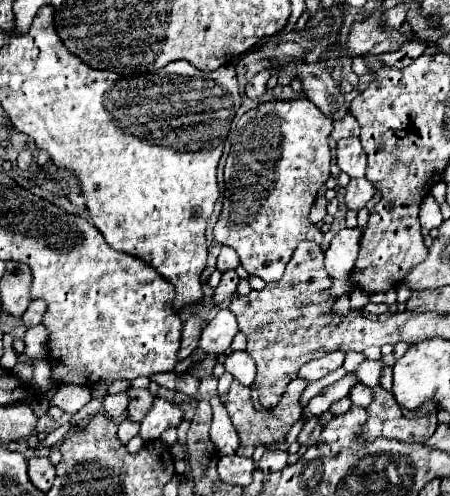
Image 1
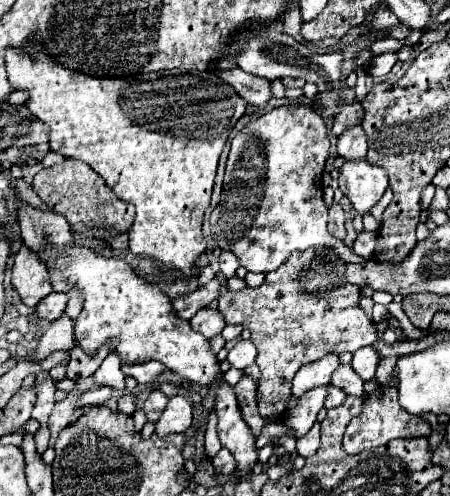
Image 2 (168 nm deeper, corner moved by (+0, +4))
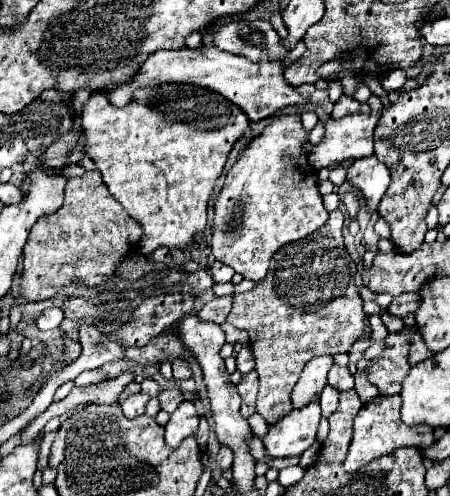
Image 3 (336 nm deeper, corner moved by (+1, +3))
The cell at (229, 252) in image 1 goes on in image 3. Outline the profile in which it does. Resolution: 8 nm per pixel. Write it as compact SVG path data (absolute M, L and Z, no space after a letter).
M214 261L214 265L212 265L212 277L214 277L216 283L232 281L232 275L234 275L234 271L228 265L224 265L220 261Z

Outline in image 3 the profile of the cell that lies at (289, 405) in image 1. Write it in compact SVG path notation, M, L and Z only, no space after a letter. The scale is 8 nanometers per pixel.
M250 371L242 375L242 381L236 385L240 397L242 397L242 407L240 413L248 419L250 415L256 413L256 393L258 393L258 373Z

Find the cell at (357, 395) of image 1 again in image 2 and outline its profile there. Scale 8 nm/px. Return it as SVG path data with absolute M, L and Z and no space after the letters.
M339 366L331 376L331 384L349 396L363 396L363 380L351 366Z

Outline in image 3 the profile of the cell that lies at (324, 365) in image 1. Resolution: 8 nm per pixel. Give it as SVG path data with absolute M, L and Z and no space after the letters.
M322 355L310 359L310 363L300 373L300 379L292 391L292 405L298 409L310 401L316 401L326 387L326 375L334 365L332 355Z

